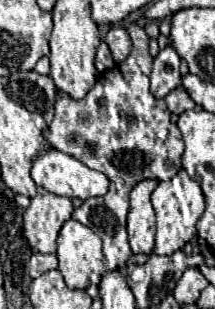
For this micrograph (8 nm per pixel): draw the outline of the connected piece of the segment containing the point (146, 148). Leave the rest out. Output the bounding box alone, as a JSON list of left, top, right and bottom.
[45,24,183,272]

